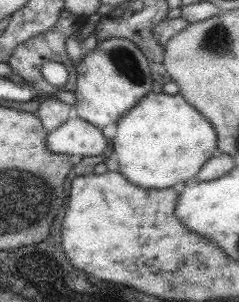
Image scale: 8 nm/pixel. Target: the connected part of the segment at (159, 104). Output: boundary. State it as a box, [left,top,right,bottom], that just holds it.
[112,92,217,188]

